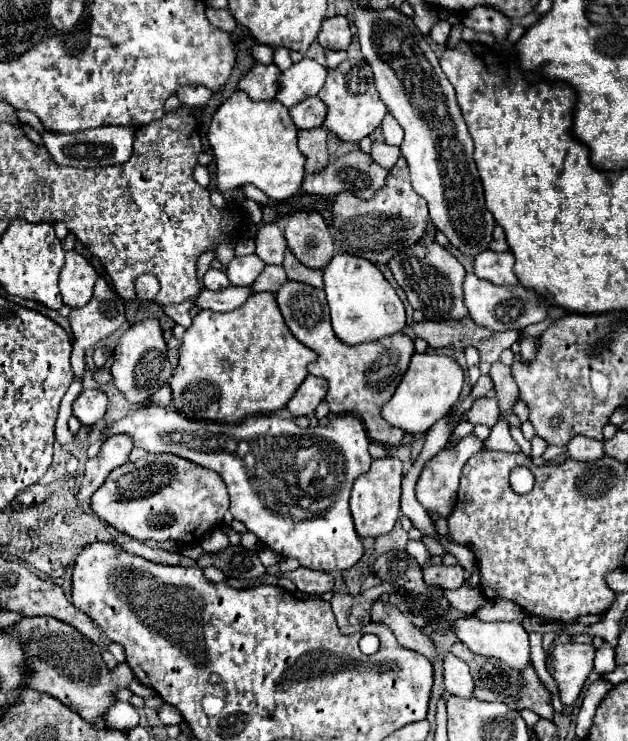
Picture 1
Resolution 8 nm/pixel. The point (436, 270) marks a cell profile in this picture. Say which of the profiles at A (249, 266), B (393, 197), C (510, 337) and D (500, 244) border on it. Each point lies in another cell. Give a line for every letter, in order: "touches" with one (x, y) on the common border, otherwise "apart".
A: apart
B: touches (402, 250)
C: touches (445, 320)
D: apart

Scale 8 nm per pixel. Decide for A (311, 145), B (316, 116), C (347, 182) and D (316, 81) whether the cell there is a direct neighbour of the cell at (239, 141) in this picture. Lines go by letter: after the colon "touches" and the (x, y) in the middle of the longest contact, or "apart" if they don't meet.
A: touches (301, 152)
B: touches (292, 120)
C: touches (303, 182)
D: touches (282, 104)

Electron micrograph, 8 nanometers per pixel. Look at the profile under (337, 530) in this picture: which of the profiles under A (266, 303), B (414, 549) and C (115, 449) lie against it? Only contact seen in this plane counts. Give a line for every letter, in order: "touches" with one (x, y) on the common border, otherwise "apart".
A: touches (216, 419)
B: apart
C: touches (123, 433)

